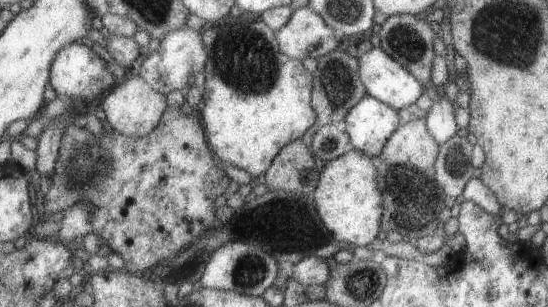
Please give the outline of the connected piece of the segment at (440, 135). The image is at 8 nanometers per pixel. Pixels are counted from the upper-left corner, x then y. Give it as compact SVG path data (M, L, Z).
M432 82L424 85L424 92L430 97L431 105L426 109L425 120L431 137L441 145L458 131L454 120L455 105L449 102L445 94L437 95Z

